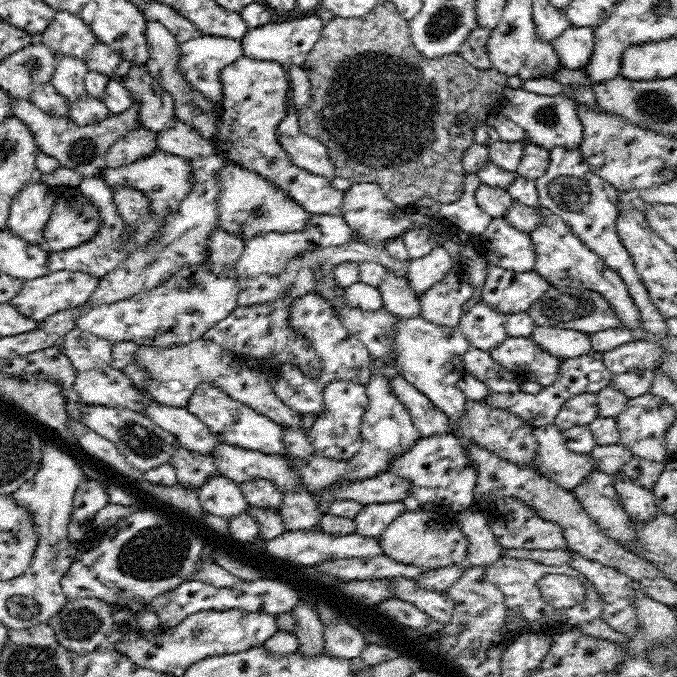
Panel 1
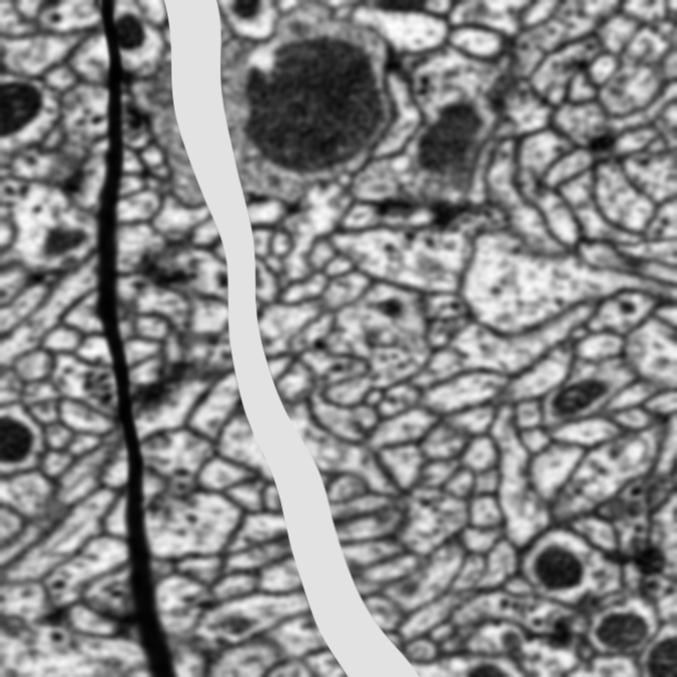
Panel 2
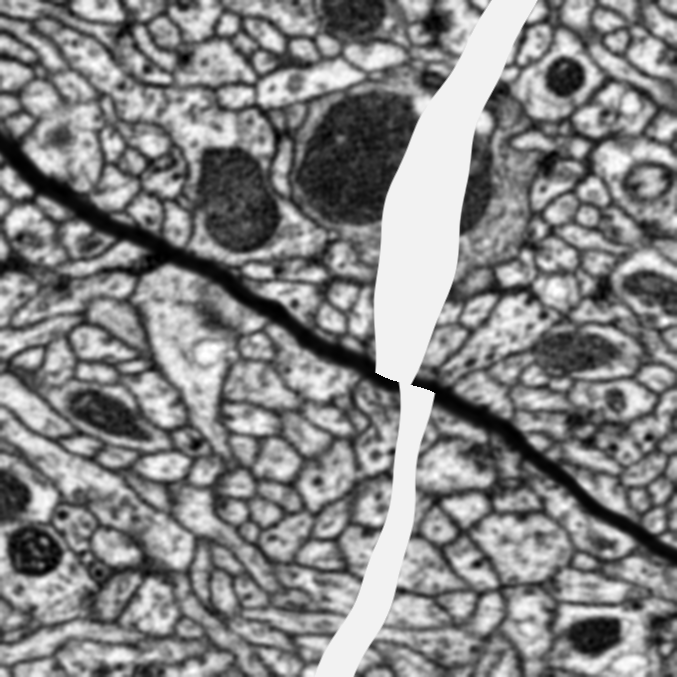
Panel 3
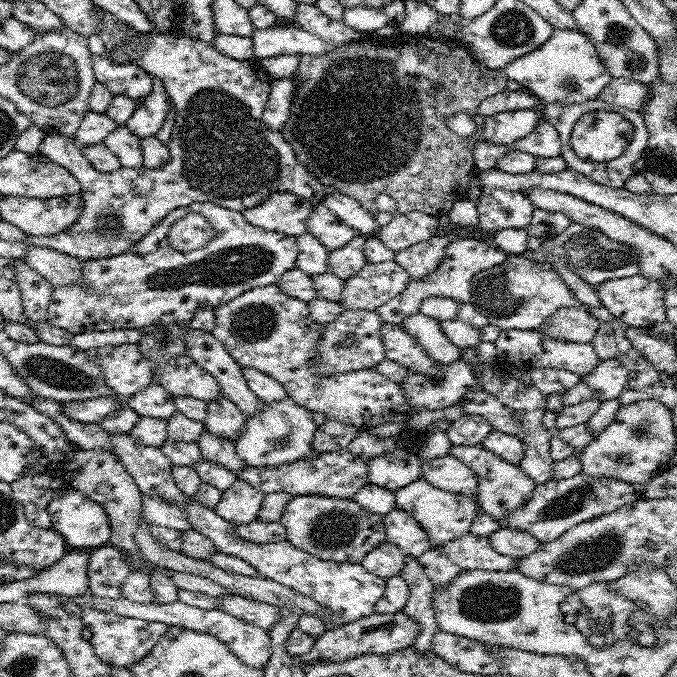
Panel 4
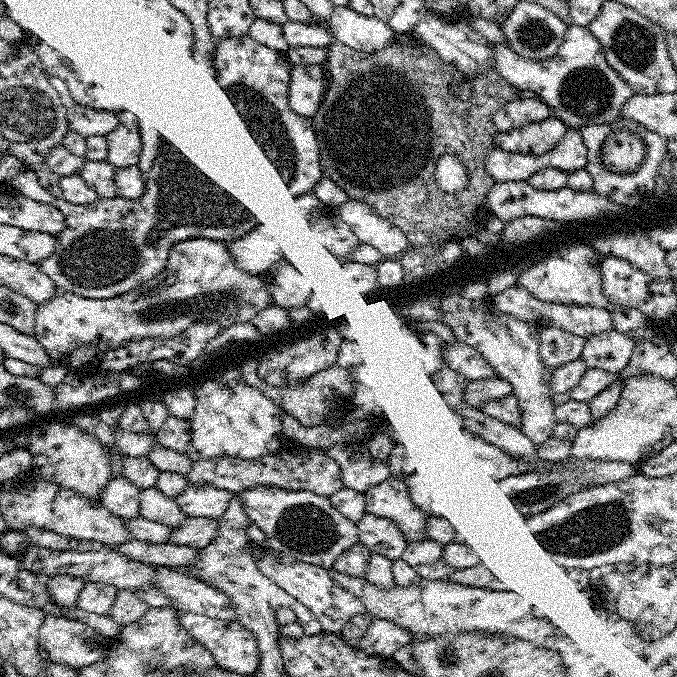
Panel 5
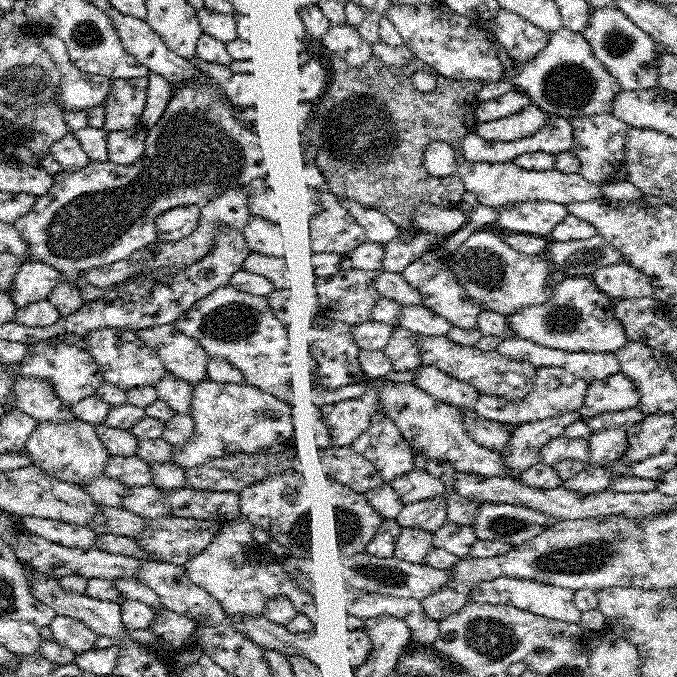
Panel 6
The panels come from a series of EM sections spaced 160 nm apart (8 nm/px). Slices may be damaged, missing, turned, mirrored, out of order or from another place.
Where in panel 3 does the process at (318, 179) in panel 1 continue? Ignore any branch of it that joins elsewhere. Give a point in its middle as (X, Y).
(237, 217)

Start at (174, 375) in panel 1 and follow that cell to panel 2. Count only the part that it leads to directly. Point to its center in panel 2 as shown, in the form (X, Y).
(477, 348)

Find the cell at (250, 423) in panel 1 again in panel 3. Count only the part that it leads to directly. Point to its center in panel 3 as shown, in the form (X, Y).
(245, 419)

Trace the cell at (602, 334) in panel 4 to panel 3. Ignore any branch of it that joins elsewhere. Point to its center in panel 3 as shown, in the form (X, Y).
(638, 438)

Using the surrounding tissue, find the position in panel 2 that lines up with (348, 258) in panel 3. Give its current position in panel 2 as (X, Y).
(328, 207)

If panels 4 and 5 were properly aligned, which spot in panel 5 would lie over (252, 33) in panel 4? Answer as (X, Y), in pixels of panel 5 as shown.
(284, 21)

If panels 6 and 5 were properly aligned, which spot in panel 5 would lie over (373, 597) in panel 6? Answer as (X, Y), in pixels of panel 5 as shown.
(338, 605)

